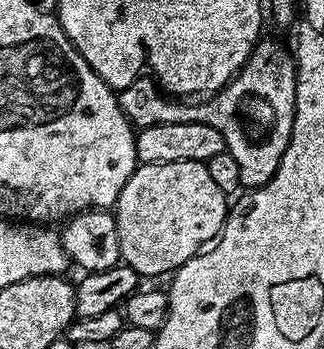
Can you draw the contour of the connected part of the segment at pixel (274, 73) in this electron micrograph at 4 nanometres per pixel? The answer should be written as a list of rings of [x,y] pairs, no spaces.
[[[260,38],[251,50],[251,56],[245,61],[243,68],[222,87],[218,93],[204,98],[202,101],[184,101],[164,93],[158,82],[150,74],[144,73],[133,81],[133,85],[122,88],[118,92],[119,104],[132,127],[142,129],[149,125],[173,125],[181,121],[197,121],[205,125],[213,125],[221,133],[227,146],[226,151],[233,155],[240,169],[240,181],[244,188],[263,187],[277,173],[281,165],[281,157],[285,157],[285,149],[289,145],[289,137],[293,133],[293,117],[295,116],[295,56],[283,43],[275,39]]]

